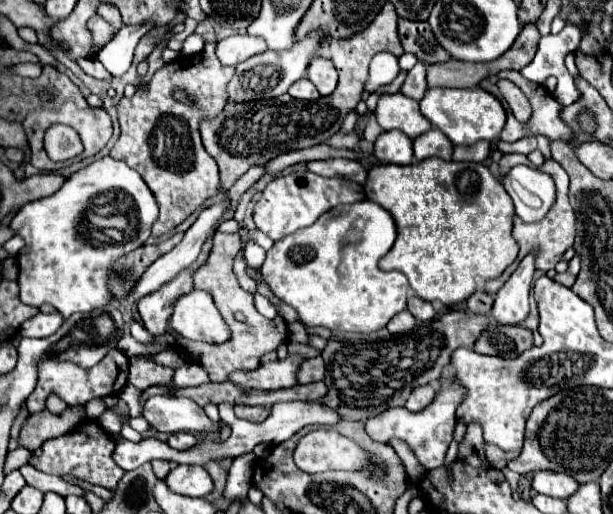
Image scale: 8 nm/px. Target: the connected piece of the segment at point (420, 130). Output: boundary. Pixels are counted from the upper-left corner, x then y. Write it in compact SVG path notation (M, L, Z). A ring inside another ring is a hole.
M402 92L380 96L374 116L382 130L402 130L410 138L416 138L432 128L432 124L422 116L418 102Z

